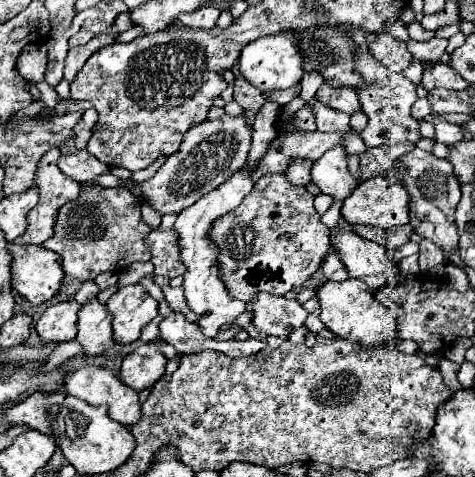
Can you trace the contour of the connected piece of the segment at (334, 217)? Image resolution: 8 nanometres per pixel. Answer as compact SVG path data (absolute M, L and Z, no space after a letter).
M343 201L334 202L331 207L321 216L321 221L329 229L332 229L338 225L341 218L340 209Z

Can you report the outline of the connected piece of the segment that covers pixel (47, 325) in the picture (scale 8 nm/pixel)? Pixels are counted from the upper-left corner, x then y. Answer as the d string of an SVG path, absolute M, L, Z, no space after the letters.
M62 301L50 305L36 323L36 331L42 343L72 341L78 331L78 311L80 305L76 301Z

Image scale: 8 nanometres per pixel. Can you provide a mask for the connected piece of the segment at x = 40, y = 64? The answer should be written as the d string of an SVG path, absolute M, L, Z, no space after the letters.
M32 43L28 45L20 57L18 57L18 71L24 79L40 83L44 81L44 71L46 71L46 45L44 43Z

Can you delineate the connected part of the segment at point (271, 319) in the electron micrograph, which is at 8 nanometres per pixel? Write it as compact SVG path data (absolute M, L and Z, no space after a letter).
M258 293L256 301L248 305L254 311L254 325L258 331L276 337L288 337L294 329L302 327L308 313L298 301Z

